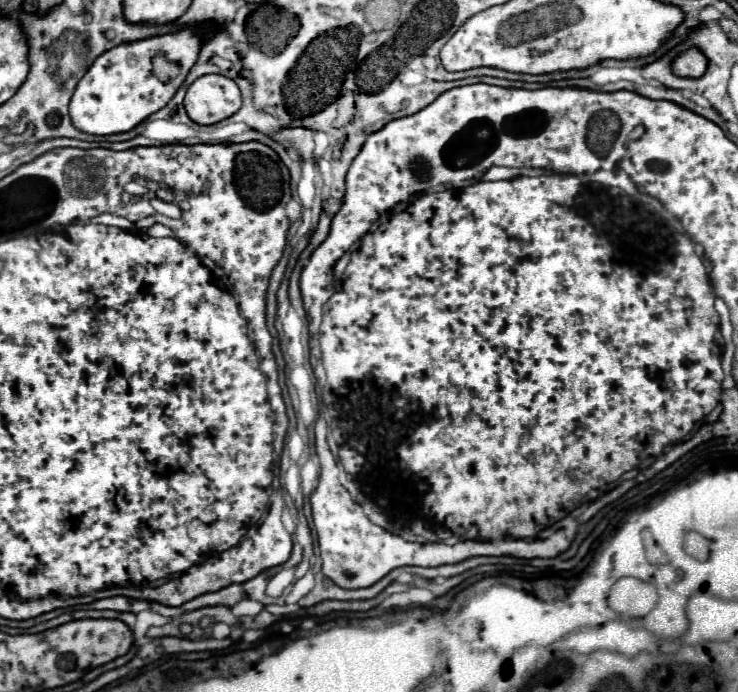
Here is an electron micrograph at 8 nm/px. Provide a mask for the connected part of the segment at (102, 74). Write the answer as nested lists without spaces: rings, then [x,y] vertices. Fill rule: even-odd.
[[[185,28],[177,34],[155,36],[131,44],[119,44],[113,50],[105,52],[103,56],[93,62],[87,74],[77,84],[69,103],[69,115],[73,126],[87,134],[104,136],[123,133],[135,128],[147,120],[153,112],[163,108],[175,95],[180,84],[183,84],[187,72],[197,60],[201,48],[201,38],[197,36],[197,28]],[[155,56],[163,56],[179,66],[177,78],[163,84],[151,72],[151,62]]]

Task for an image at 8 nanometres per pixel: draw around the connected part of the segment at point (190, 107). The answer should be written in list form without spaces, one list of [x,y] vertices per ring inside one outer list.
[[[207,74],[189,86],[183,104],[193,122],[211,126],[233,116],[241,108],[241,92],[231,78]]]

